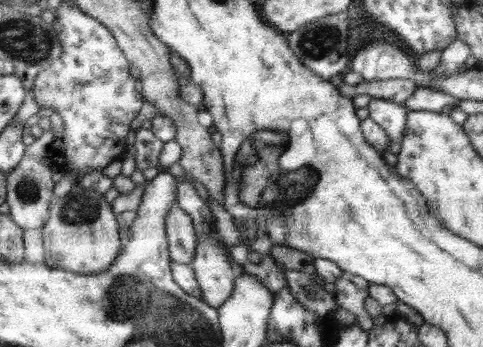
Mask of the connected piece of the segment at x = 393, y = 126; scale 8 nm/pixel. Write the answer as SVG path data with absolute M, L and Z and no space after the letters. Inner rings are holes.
M372 97L368 103L369 118L386 133L392 143L402 142L408 111L403 104Z

